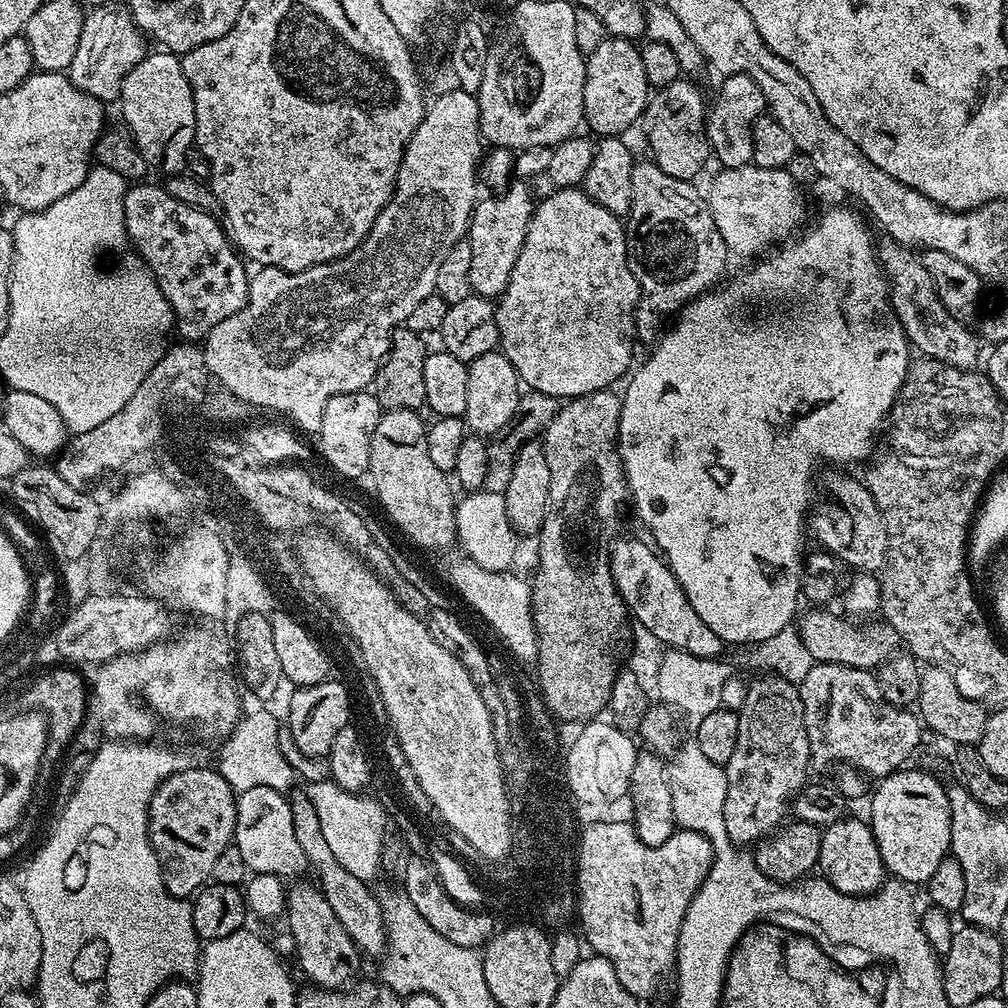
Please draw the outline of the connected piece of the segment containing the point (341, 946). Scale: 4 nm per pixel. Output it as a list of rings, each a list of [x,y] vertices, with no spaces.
[[[304,878],[297,879],[286,888],[286,917],[292,940],[296,943],[296,956],[300,959],[301,970],[312,979],[309,981],[313,985],[339,990],[353,979],[358,949],[350,934],[346,934],[346,926],[338,922],[323,892],[315,883],[307,884],[306,881]]]

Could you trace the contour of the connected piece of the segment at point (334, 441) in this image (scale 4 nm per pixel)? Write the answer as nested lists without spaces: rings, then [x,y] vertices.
[[[371,391],[351,392],[332,396],[326,402],[326,410],[322,410],[322,422],[318,439],[320,452],[324,460],[340,476],[348,480],[362,477],[368,470],[370,442],[374,438],[374,430],[378,426],[382,409]]]

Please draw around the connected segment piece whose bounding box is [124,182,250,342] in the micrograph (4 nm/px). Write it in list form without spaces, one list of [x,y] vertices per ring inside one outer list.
[[[133,183],[124,193],[124,221],[129,241],[136,253],[144,259],[156,285],[172,307],[175,331],[180,331],[185,341],[203,341],[210,330],[218,326],[218,322],[230,318],[230,314],[238,314],[238,310],[242,310],[242,306],[248,301],[250,276],[247,271],[244,273],[245,261],[238,255],[219,219],[216,221],[210,213],[203,212],[203,207],[178,202],[178,198],[171,196],[167,187],[160,185],[159,188],[156,184],[148,183]]]

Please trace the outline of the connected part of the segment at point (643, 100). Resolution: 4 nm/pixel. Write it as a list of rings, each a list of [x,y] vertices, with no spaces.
[[[609,36],[607,40],[602,42],[602,46],[598,46],[598,50],[594,50],[594,54],[590,54],[586,58],[584,66],[584,118],[583,123],[589,124],[594,131],[597,132],[597,137],[603,138],[606,136],[620,136],[624,134],[624,131],[631,126],[632,123],[639,121],[644,114],[644,108],[647,106],[650,99],[650,85],[646,78],[646,70],[642,67],[642,54],[640,53],[639,47],[633,41],[624,40],[621,36]]]

